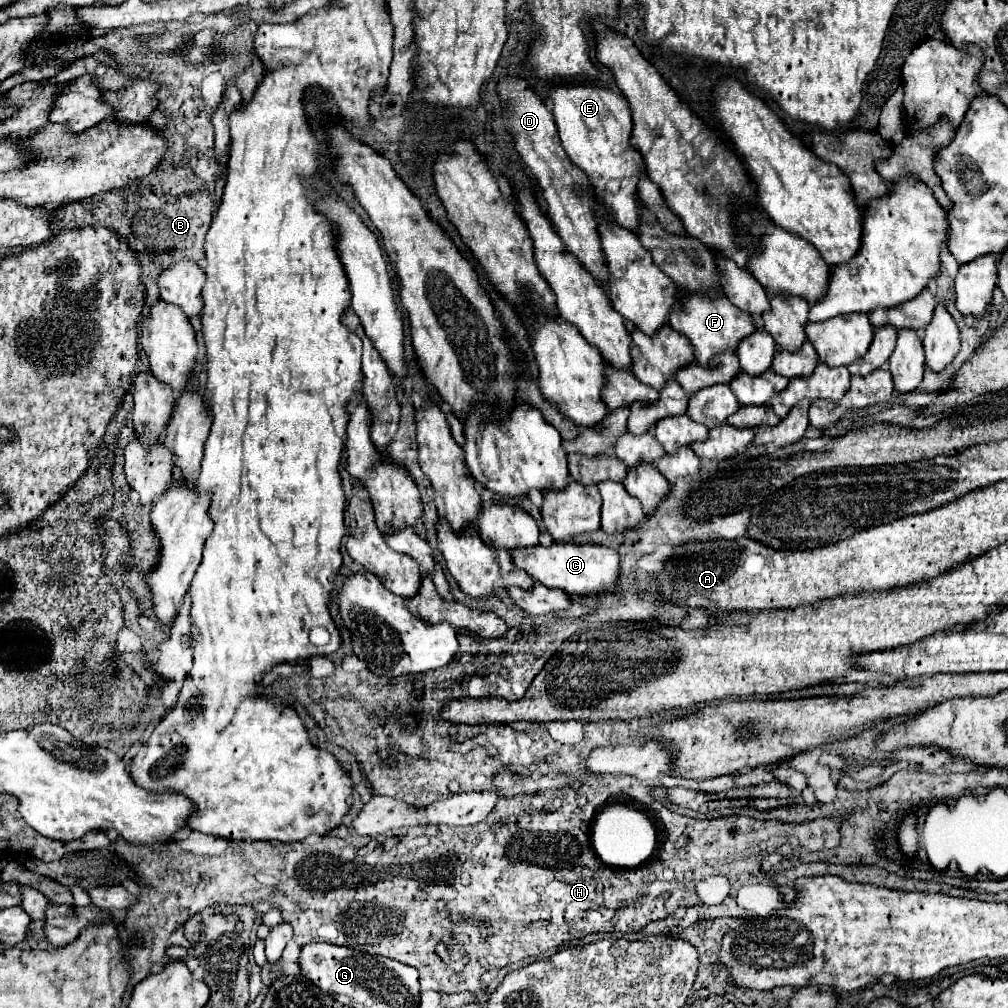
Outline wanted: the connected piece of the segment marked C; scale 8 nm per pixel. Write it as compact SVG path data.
M554 542L552 546L534 546L528 550L512 550L512 562L526 570L536 582L548 588L560 588L568 594L590 596L604 590L612 590L620 574L620 556L614 548L598 546L594 542L574 544L574 542Z

